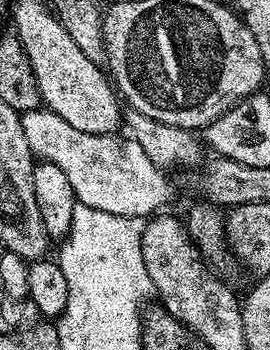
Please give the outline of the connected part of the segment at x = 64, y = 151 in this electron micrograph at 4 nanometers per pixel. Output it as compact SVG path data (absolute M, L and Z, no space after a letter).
M47 109L25 111L20 120L22 133L26 133L26 145L30 145L33 156L45 163L58 165L58 169L66 173L79 206L138 220L167 208L164 206L172 195L172 187L164 176L167 174L150 161L138 141L120 133L82 133L82 129L66 125L62 117Z

